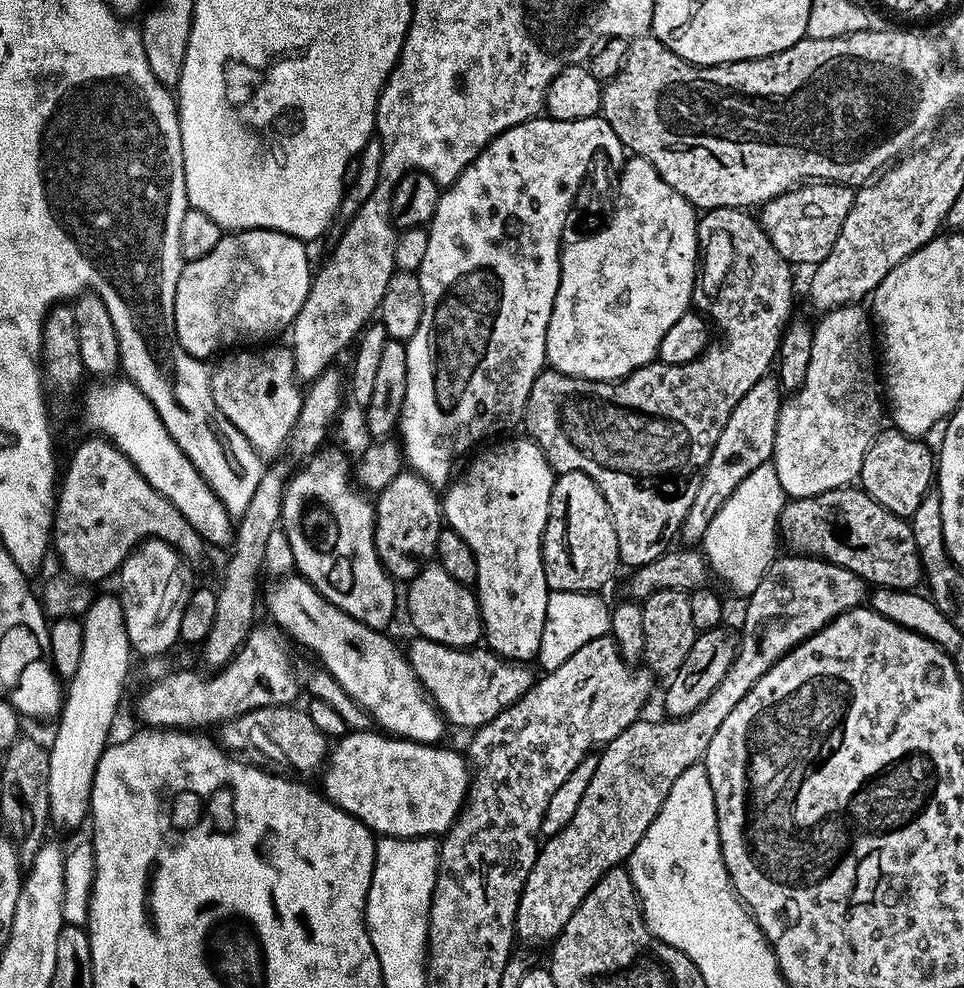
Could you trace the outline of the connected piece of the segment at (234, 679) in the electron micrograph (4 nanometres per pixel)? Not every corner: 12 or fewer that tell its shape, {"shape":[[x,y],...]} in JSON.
{"shape":[[253,627],[224,668],[168,672],[136,700],[140,724],[208,730],[292,704],[281,629]]}

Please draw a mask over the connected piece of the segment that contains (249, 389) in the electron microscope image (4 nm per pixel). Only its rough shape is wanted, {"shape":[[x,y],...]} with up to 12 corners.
{"shape":[[291,347],[221,355],[220,413],[260,457],[300,413]]}

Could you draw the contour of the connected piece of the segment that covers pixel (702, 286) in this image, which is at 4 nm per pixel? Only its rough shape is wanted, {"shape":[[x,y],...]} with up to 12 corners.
{"shape":[[709,208],[720,337],[615,382],[538,374],[522,428],[602,490],[621,565],[669,551],[714,442],[777,363],[793,265]]}

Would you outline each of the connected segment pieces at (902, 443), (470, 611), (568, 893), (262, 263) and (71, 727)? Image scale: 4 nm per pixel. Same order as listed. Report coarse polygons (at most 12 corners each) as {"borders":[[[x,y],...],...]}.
{"borders":[[[885,427],[866,450],[859,487],[910,518],[938,464],[923,439]],[[433,562],[407,588],[423,639],[451,648],[481,643],[471,587]],[[777,555],[726,678],[599,749],[539,845],[517,941],[547,945],[703,761],[754,682],[865,603],[858,574]],[[245,228],[187,261],[176,337],[209,358],[296,321],[305,241]],[[115,595],[82,617],[50,758],[50,820],[87,821],[134,653]]]}

